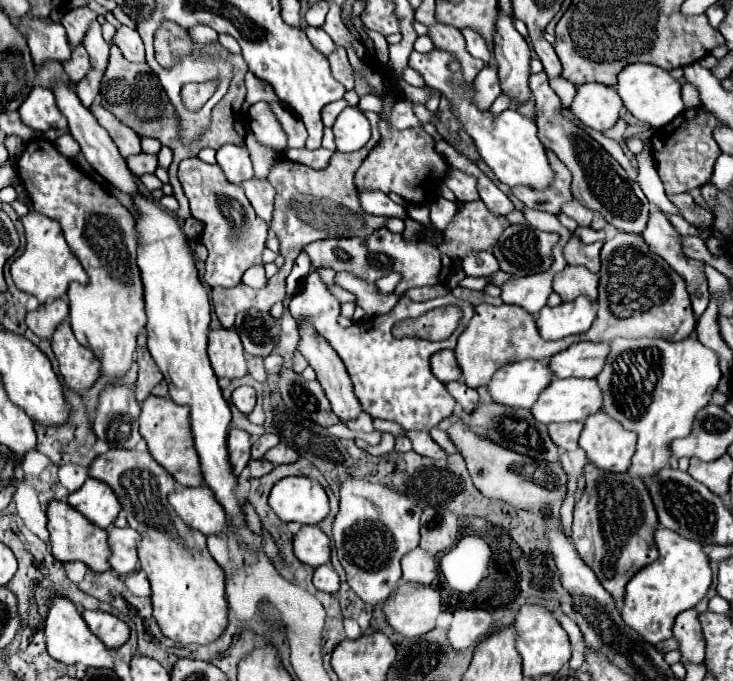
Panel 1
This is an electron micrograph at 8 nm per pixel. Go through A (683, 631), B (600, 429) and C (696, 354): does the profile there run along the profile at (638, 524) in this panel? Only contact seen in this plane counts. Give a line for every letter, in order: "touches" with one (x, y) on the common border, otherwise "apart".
A: apart
B: touches (604, 469)
C: touches (635, 476)

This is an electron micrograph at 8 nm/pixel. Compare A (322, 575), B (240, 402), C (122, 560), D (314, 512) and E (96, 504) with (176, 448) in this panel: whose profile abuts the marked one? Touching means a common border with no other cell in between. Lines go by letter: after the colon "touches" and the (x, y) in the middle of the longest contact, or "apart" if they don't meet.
A: apart
B: apart
C: apart
D: apart
E: apart

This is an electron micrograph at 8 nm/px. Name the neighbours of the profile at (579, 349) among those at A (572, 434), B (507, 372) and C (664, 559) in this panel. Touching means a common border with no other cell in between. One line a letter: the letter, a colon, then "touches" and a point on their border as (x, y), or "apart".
A: apart
B: touches (549, 369)
C: apart

